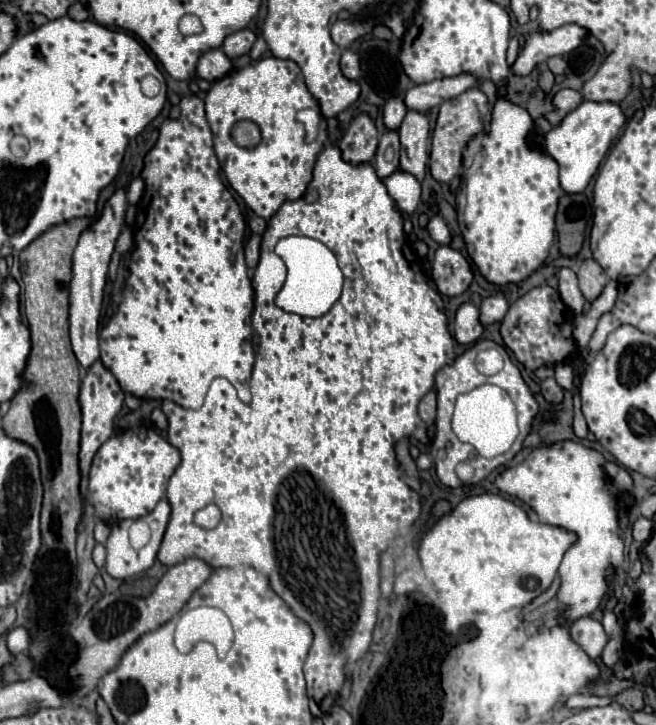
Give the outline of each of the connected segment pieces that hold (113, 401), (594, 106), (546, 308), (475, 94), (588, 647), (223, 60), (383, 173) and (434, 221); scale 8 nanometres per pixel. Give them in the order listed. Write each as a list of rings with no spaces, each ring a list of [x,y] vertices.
[[[95,361],[83,383],[81,383],[81,397],[79,397],[79,403],[81,403],[81,411],[83,411],[83,427],[81,427],[81,453],[79,453],[79,461],[81,461],[81,473],[83,473],[83,479],[81,479],[81,493],[85,497],[87,493],[87,473],[89,473],[89,467],[91,467],[91,461],[97,453],[97,449],[111,437],[113,433],[113,419],[117,417],[117,413],[121,411],[123,407],[123,397],[125,393],[121,391],[117,379],[109,373],[109,369],[105,369],[105,365],[101,361]]]
[[[583,101],[577,109],[569,111],[565,121],[557,127],[553,127],[543,137],[543,151],[553,157],[559,165],[559,183],[561,189],[569,195],[583,193],[593,175],[599,171],[601,161],[605,159],[613,137],[619,135],[619,129],[624,127],[626,117],[619,105],[615,103],[595,103],[595,101]]]
[[[549,285],[535,287],[515,303],[511,303],[507,315],[501,321],[501,337],[505,345],[515,353],[515,357],[529,369],[535,371],[541,365],[555,365],[569,361],[577,355],[577,347],[573,341],[573,313],[561,301],[559,293]]]
[[[469,89],[459,97],[447,99],[441,105],[433,139],[431,139],[431,153],[429,153],[429,171],[435,181],[447,183],[459,175],[459,169],[463,165],[463,151],[467,149],[473,137],[485,131],[485,127],[489,125],[489,115],[491,115],[489,101],[485,93],[479,89]]]
[[[581,617],[571,623],[569,631],[573,641],[581,645],[581,649],[589,655],[589,659],[597,661],[601,657],[601,651],[607,645],[607,635],[603,631],[603,625],[597,619]]]
[[[213,49],[201,55],[197,63],[197,75],[209,83],[231,73],[231,59],[225,57],[223,49]]]
[[[387,129],[381,135],[379,149],[375,155],[375,171],[381,179],[389,177],[393,171],[399,169],[399,149],[401,149],[399,133],[395,129]]]
[[[433,215],[433,217],[429,219],[427,231],[429,231],[431,239],[433,239],[433,241],[437,241],[439,245],[449,245],[449,243],[451,243],[451,239],[453,239],[451,229],[449,229],[449,225],[445,223],[445,219],[443,219],[441,215]]]

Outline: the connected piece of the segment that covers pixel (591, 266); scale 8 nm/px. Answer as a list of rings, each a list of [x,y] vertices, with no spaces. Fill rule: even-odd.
[[[595,259],[583,261],[577,271],[577,277],[579,277],[579,289],[585,297],[585,301],[589,301],[589,303],[595,301],[607,285],[607,275]]]

